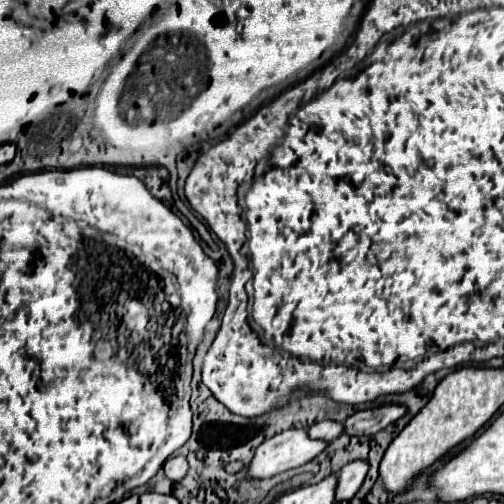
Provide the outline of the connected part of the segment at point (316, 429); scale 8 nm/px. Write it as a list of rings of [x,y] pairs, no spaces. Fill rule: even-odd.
[[[323,420],[323,422],[317,422],[309,428],[309,434],[313,438],[321,438],[325,442],[331,442],[335,436],[341,436],[343,434],[343,424],[341,422],[335,422],[335,420]]]

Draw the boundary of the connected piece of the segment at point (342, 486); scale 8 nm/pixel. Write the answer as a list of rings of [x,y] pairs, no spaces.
[[[357,460],[357,462],[349,462],[347,466],[343,466],[339,472],[337,472],[337,486],[335,486],[335,502],[349,502],[359,486],[363,484],[363,478],[367,474],[367,462],[363,460]]]

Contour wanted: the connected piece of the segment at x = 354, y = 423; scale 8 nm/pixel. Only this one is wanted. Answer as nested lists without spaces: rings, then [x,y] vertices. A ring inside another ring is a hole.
[[[395,402],[381,404],[377,408],[359,410],[345,420],[345,434],[351,434],[351,436],[375,434],[375,432],[387,428],[391,422],[399,420],[405,414],[405,410],[407,408],[403,404],[395,404]]]

